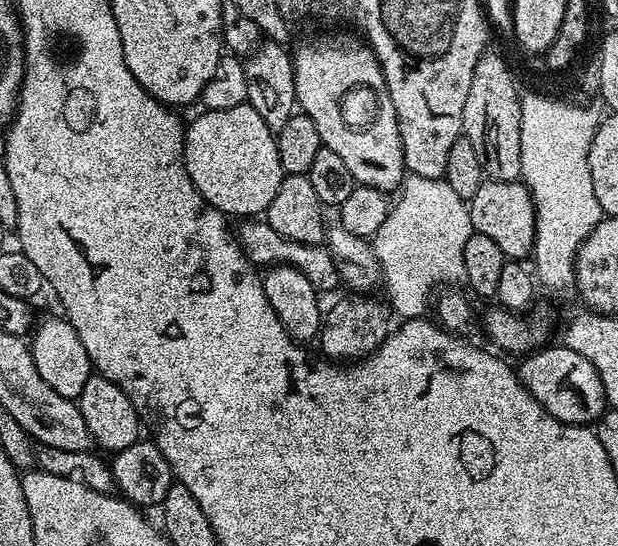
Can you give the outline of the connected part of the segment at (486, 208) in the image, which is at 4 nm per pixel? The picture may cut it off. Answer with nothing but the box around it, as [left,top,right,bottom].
[467,180,535,259]

